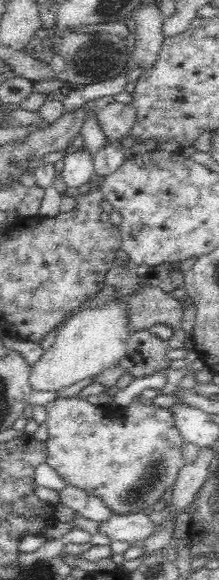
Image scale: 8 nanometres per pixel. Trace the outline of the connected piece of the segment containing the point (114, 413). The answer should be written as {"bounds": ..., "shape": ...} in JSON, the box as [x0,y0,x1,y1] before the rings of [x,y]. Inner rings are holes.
{"bounds":[45,398,184,515],"shape":[[[59,398],[45,406],[48,424],[47,463],[68,482],[68,486],[81,487],[84,491],[102,498],[102,502],[113,515],[125,515],[142,512],[147,506],[153,506],[165,498],[178,474],[184,466],[182,445],[184,439],[176,428],[176,418],[171,409],[151,406],[147,402],[140,405],[131,403],[125,409],[97,407],[86,398]]]}

